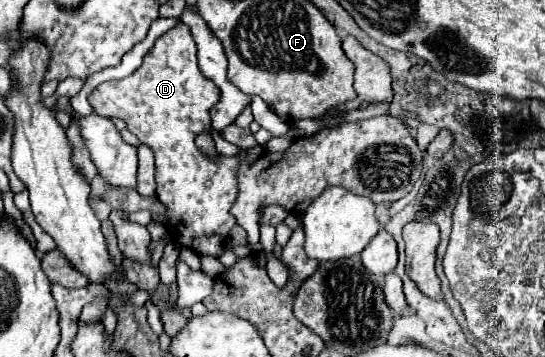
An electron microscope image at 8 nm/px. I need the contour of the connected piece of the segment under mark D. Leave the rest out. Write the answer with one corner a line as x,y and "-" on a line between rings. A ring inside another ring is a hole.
179,22
159,36
151,52
143,58
143,64
131,76
105,82
91,96
91,106
97,114
125,120
129,132
151,148
157,170
157,198
167,210
165,216
171,224
173,240
201,256
213,258
221,256
225,238
235,226
229,210
239,190
239,158
209,158
195,144
195,136
211,130
209,110
219,102
219,94
219,88
199,72
197,46
191,30

